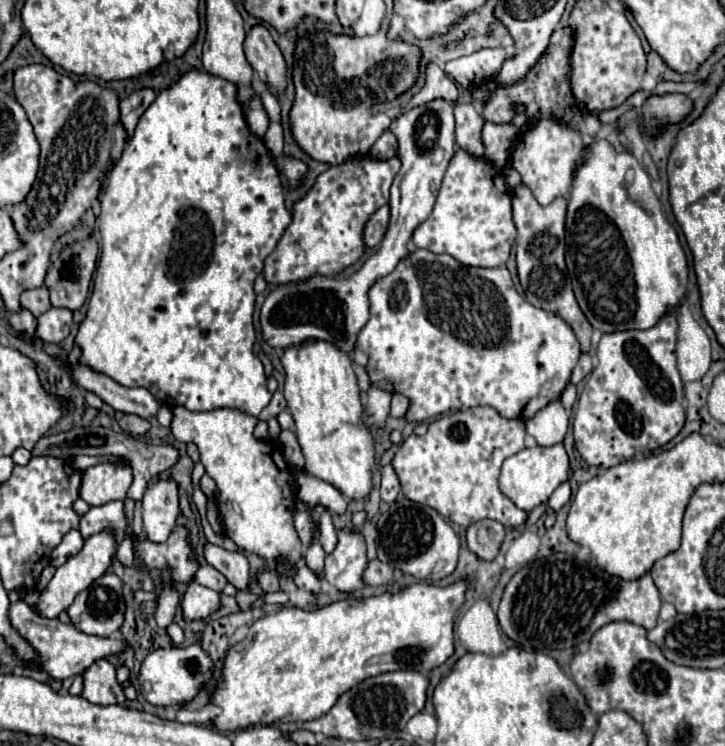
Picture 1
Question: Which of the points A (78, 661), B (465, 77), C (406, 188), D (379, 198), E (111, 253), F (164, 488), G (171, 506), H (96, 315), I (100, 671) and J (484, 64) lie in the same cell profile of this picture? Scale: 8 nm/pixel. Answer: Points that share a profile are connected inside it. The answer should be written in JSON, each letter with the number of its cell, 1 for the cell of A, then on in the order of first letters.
{"A":1,"B":2,"C":3,"D":4,"E":5,"F":6,"G":6,"H":5,"I":7,"J":2}

